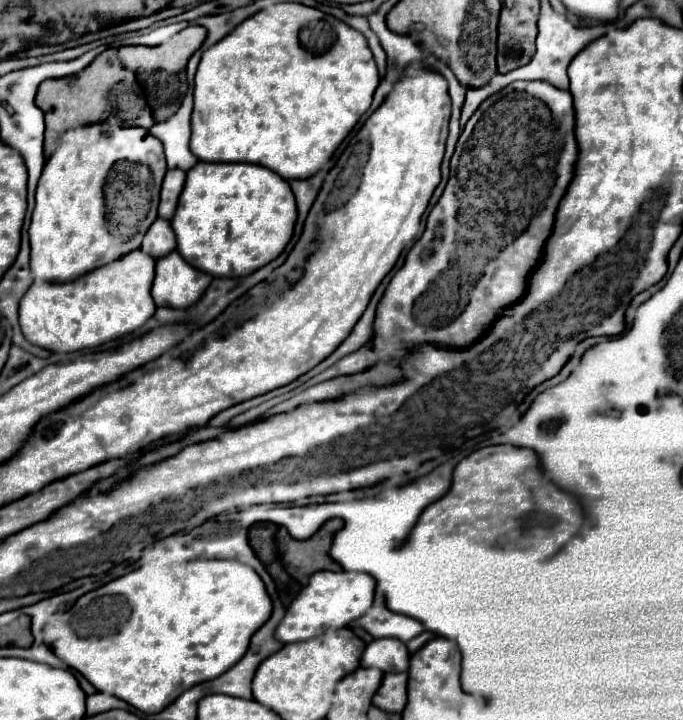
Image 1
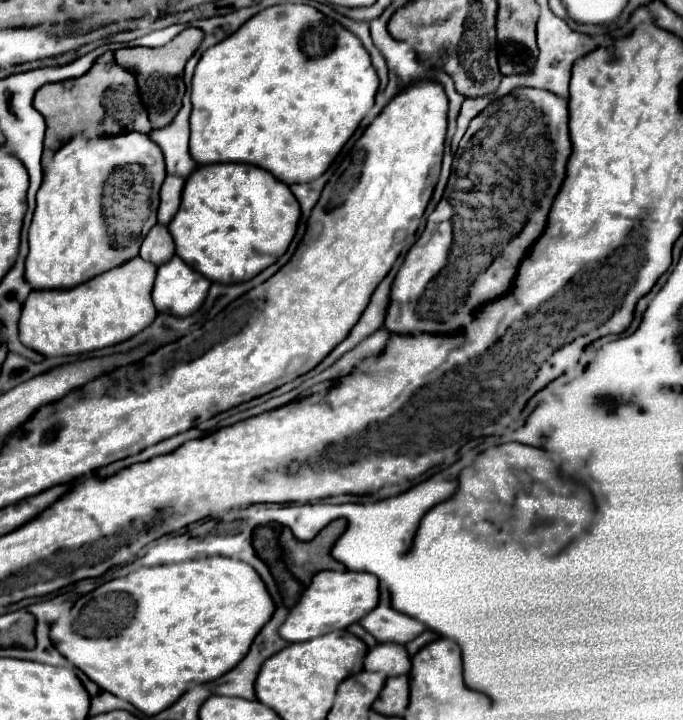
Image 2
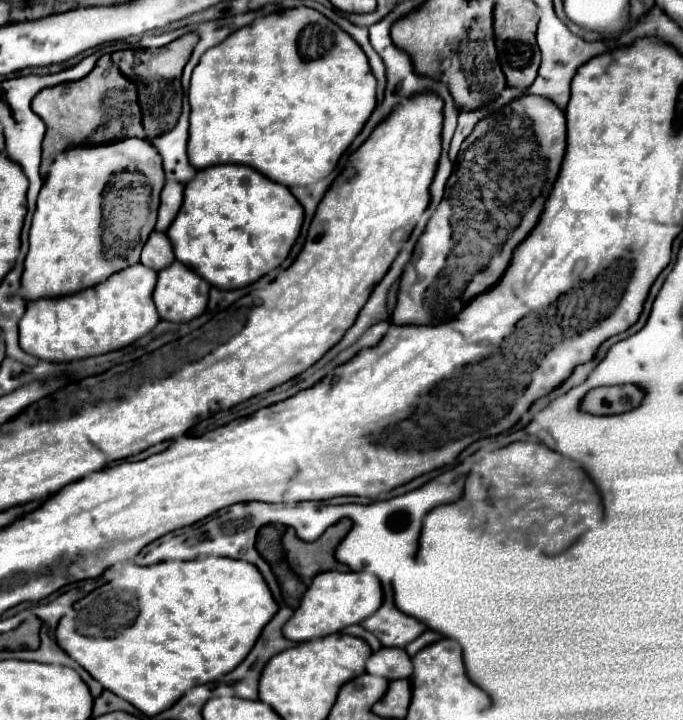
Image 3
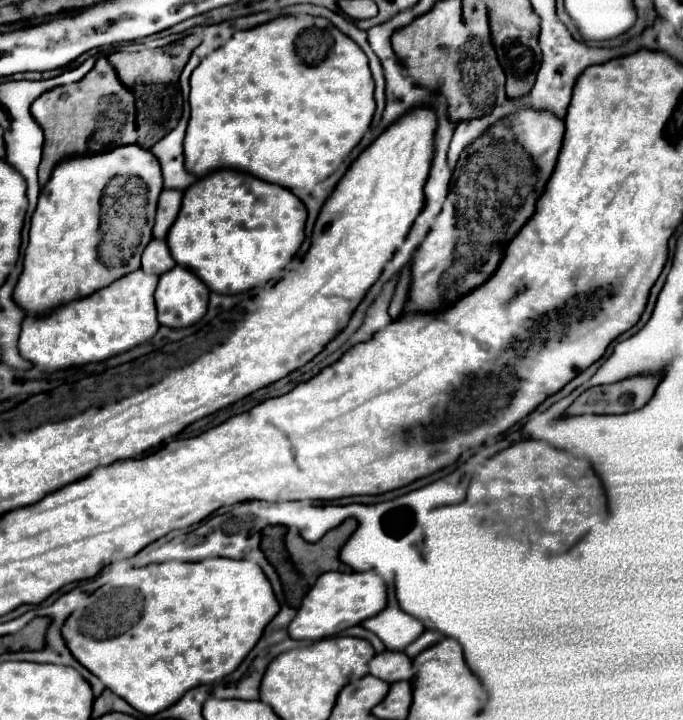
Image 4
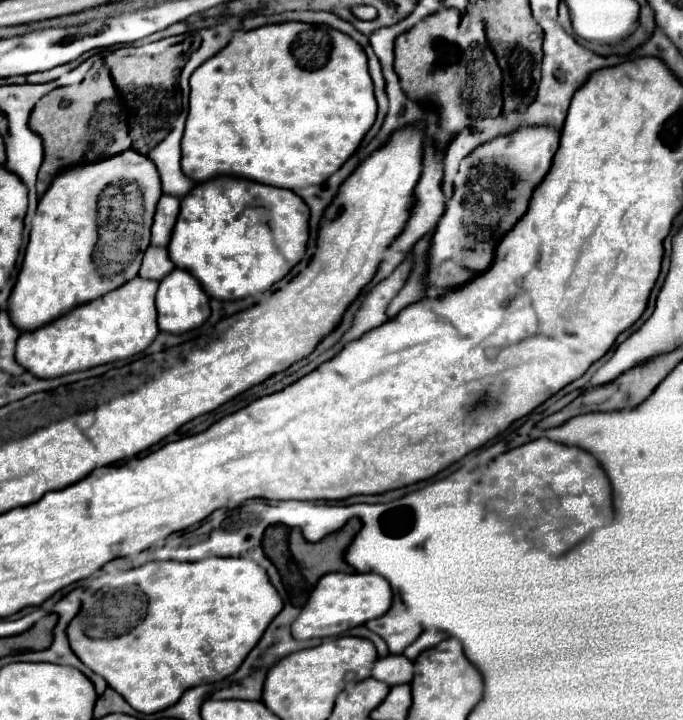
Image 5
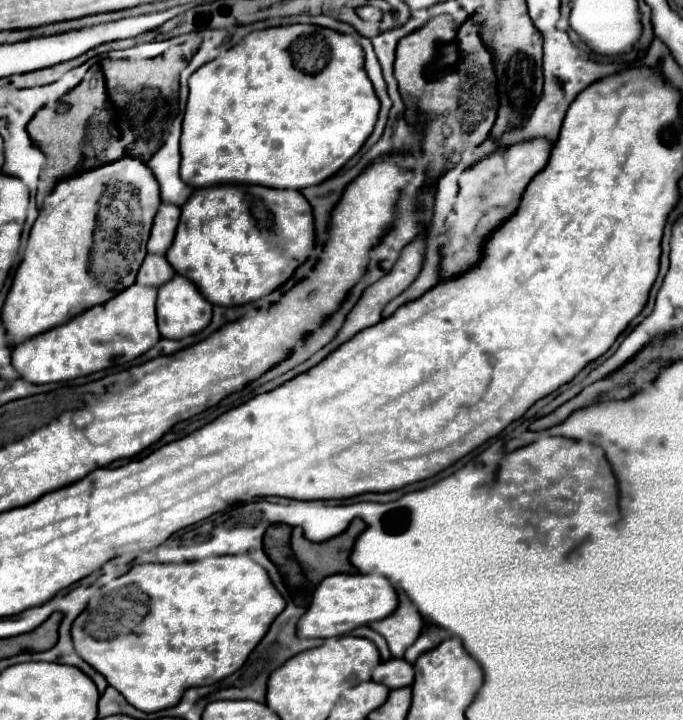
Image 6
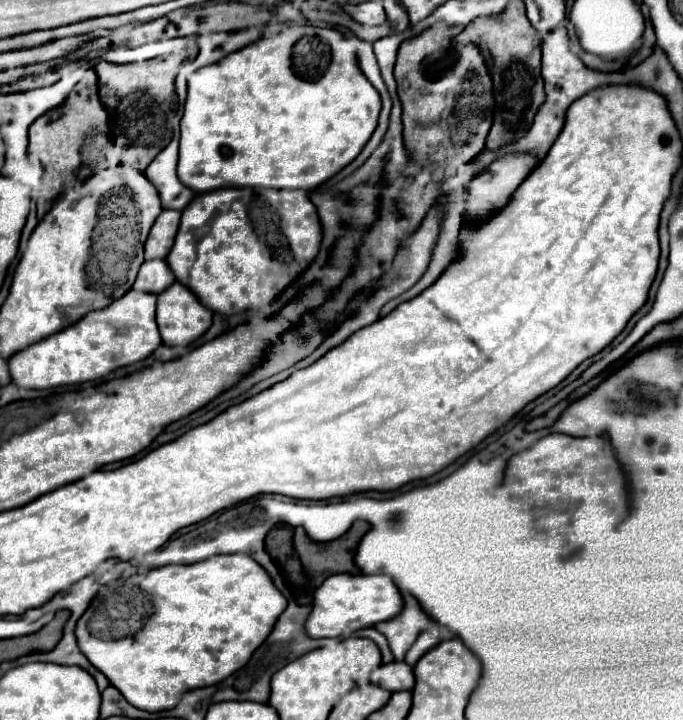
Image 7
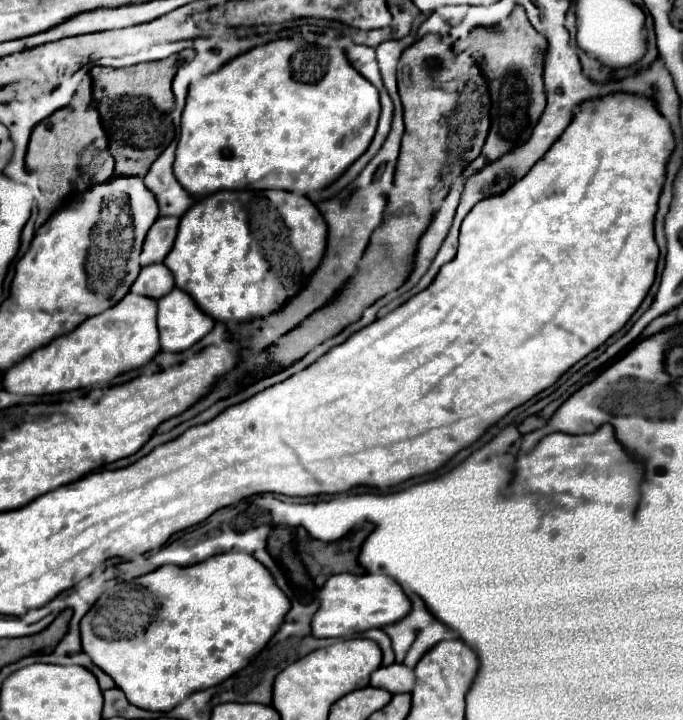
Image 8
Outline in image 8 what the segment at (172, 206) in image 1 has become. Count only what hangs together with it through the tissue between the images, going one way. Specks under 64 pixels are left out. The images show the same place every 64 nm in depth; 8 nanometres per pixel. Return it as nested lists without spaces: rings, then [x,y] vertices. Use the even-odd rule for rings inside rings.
[[[158,218],[148,236],[144,240],[144,250],[140,256],[140,264],[148,266],[154,262],[162,262],[174,246],[180,218]]]

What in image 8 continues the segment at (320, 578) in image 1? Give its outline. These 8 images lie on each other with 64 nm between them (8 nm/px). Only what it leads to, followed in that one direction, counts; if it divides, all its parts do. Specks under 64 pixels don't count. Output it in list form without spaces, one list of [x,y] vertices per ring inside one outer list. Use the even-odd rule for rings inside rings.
[[[334,574],[320,588],[320,608],[312,616],[312,636],[314,638],[352,638],[358,632],[380,628],[402,620],[410,612],[410,602],[396,580],[386,574]]]

